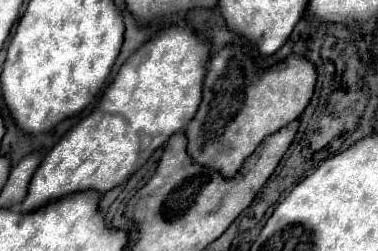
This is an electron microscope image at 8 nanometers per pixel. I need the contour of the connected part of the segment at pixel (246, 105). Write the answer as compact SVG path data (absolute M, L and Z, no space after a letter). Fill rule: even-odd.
M242 47L222 49L208 65L198 113L184 127L192 163L206 165L232 179L246 157L268 135L274 135L302 115L312 99L314 83L314 65L300 55L290 55L270 71L258 71Z

